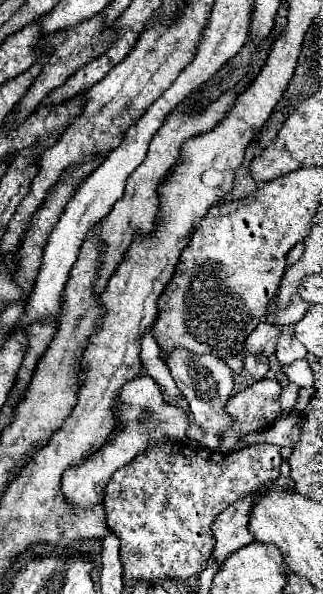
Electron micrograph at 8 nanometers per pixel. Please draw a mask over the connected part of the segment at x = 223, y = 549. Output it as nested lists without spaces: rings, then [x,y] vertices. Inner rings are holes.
[[[248,495],[246,499],[240,499],[240,503],[234,503],[226,511],[222,511],[212,523],[212,533],[216,539],[212,559],[218,563],[218,567],[228,555],[236,553],[238,549],[254,541],[250,531],[246,529],[252,503],[254,503],[254,495]]]

